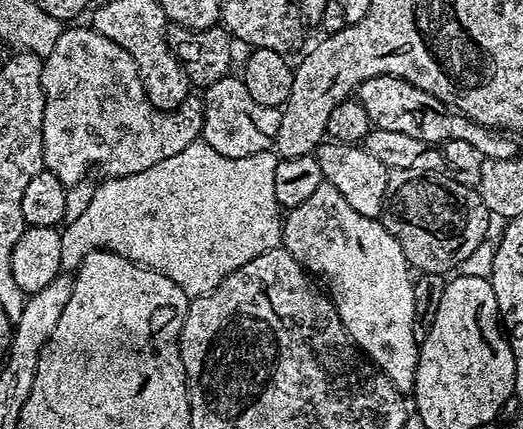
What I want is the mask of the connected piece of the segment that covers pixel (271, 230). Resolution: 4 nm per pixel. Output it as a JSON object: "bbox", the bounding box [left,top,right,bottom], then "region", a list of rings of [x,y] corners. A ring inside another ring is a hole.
{"bbox":[61,140,282,300],"region":[[[197,140],[190,144],[190,148],[182,148],[182,152],[178,152],[178,156],[170,156],[170,160],[162,160],[162,164],[154,164],[154,168],[146,168],[146,172],[134,172],[130,176],[108,178],[104,180],[104,183],[100,182],[96,187],[92,201],[87,205],[86,212],[83,212],[78,220],[63,227],[61,271],[75,272],[79,270],[81,260],[92,250],[110,250],[113,254],[129,258],[131,262],[137,262],[139,266],[146,266],[149,270],[174,280],[174,284],[178,284],[178,288],[182,288],[182,292],[190,300],[208,294],[214,288],[218,288],[218,284],[222,284],[222,280],[226,280],[226,276],[230,276],[238,268],[242,268],[242,264],[250,264],[250,260],[254,260],[254,256],[262,256],[262,252],[270,252],[281,245],[282,208],[274,196],[274,168],[277,161],[277,155],[272,150],[263,150],[254,156],[245,158],[231,158],[214,152],[214,148],[210,148],[207,142]]]}

